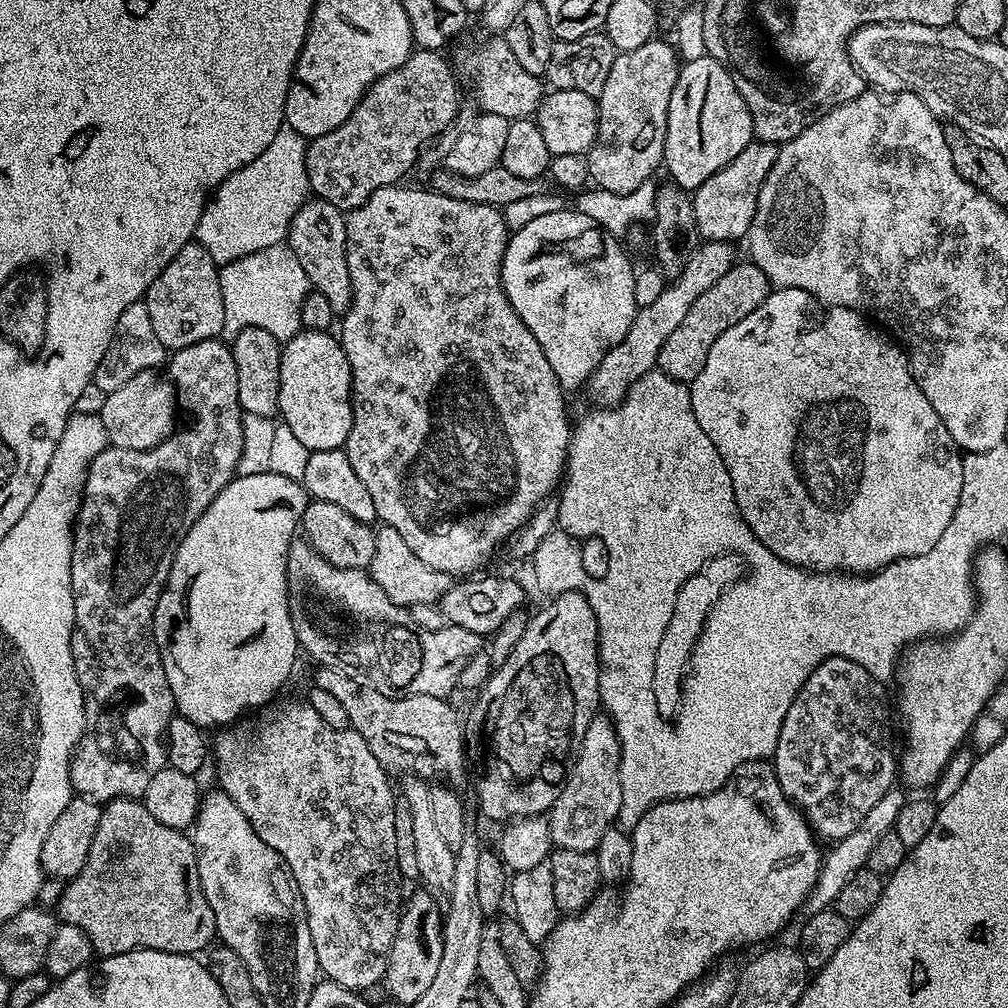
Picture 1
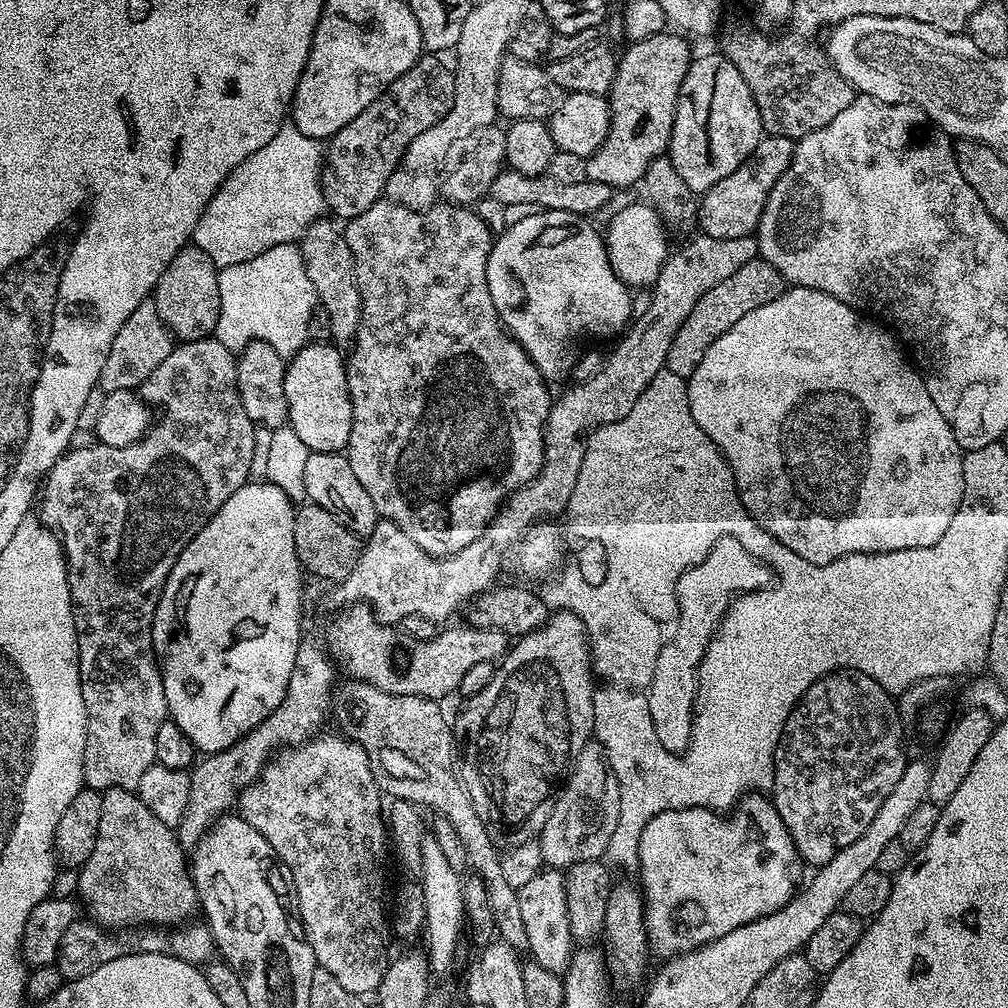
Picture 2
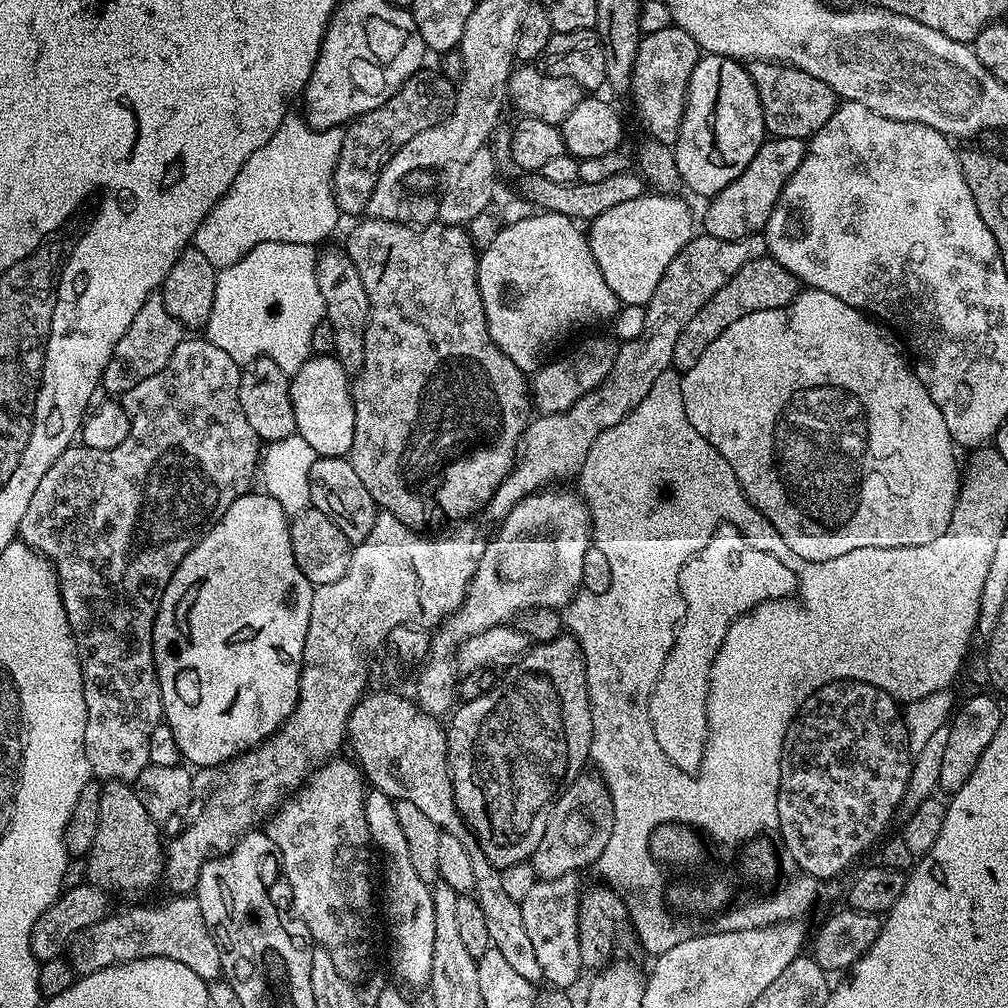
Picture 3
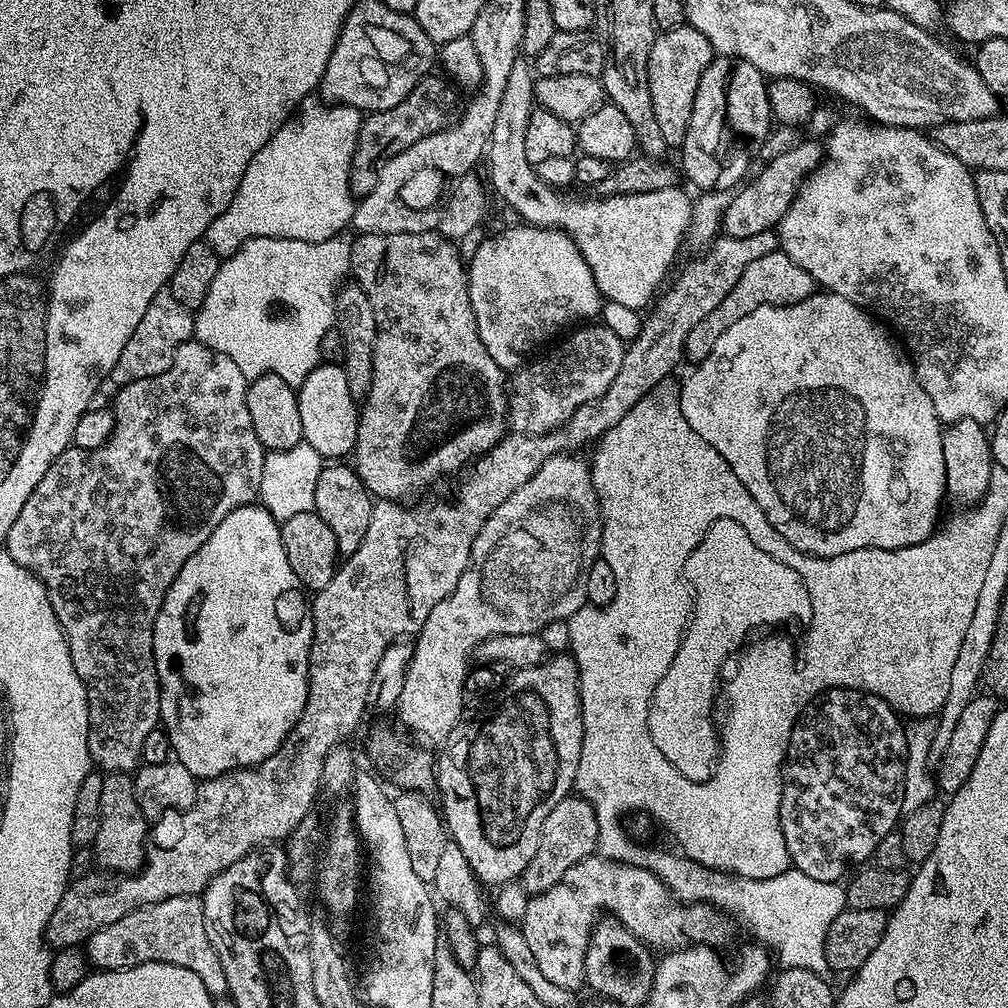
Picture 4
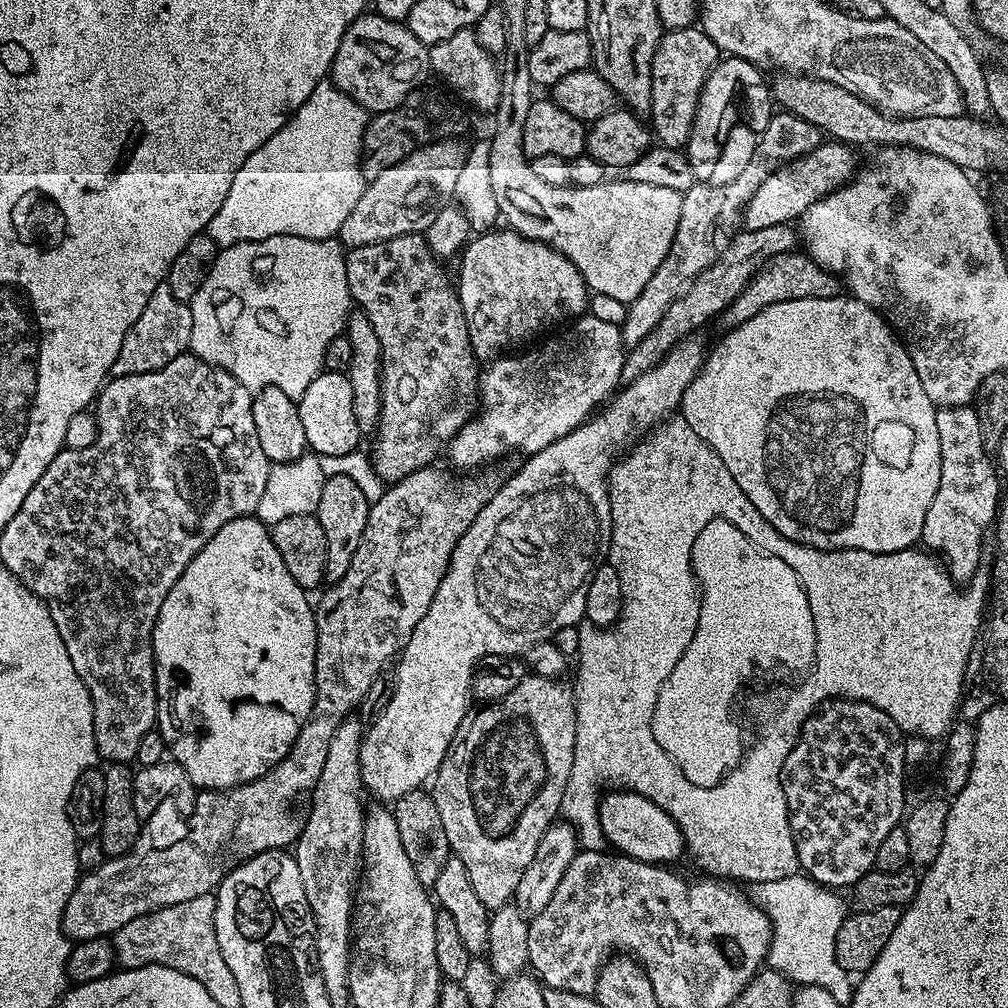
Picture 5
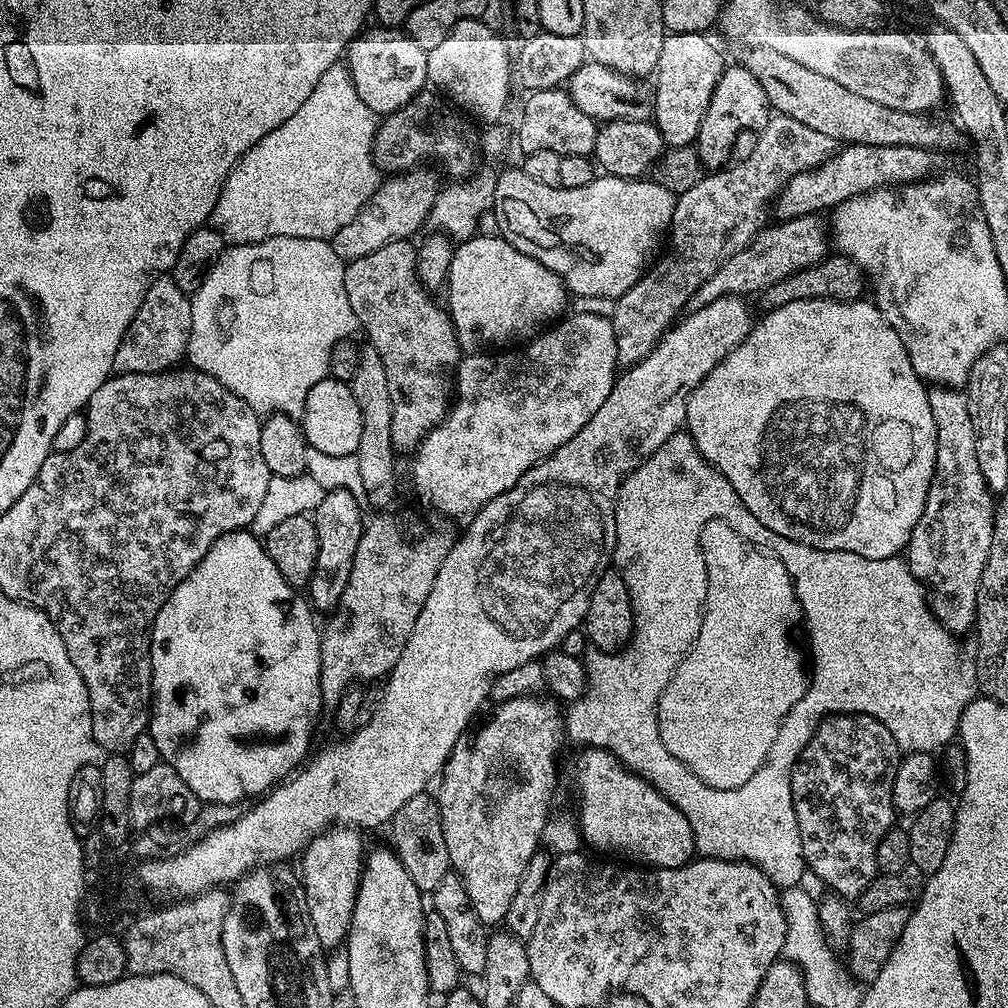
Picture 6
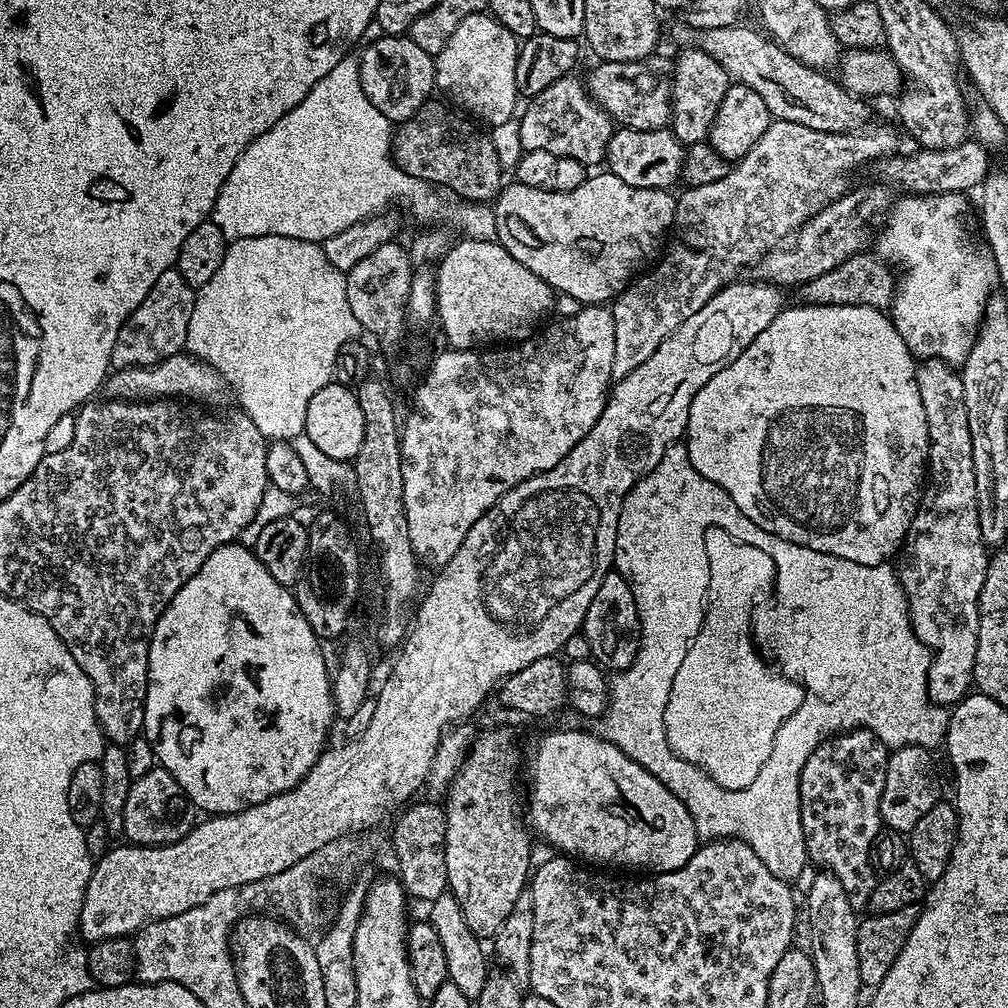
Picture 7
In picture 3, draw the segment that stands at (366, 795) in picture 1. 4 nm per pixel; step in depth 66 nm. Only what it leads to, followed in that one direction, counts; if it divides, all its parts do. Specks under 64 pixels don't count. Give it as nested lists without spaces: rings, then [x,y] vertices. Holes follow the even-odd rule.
[[[329,758],[271,813],[266,824],[268,837],[278,846],[284,876],[292,891],[292,911],[308,926],[308,934],[330,954],[338,974],[349,982],[364,972],[368,939],[372,936],[372,839],[366,820],[366,777],[359,763]]]

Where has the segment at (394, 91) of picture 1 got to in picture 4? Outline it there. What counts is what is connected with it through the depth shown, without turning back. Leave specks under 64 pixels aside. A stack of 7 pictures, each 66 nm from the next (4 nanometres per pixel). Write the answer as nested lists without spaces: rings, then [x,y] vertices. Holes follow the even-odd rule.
[[[425,75],[414,86],[414,90],[410,90],[410,94],[406,94],[406,98],[398,102],[398,106],[371,113],[361,123],[360,138],[356,142],[356,154],[352,158],[352,167],[355,171],[350,176],[350,187],[353,193],[365,194],[371,191],[376,184],[376,171],[381,163],[390,156],[397,156],[412,144],[414,139],[412,120],[420,120],[419,131],[424,134],[440,132],[443,128],[456,123],[458,119],[457,89],[447,79],[437,76]]]

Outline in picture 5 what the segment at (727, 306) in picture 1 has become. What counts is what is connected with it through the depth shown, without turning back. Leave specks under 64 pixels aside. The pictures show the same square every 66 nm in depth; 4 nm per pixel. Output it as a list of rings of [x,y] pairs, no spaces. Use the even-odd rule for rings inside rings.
[[[793,250],[775,256],[756,271],[756,277],[746,286],[746,290],[742,290],[742,294],[734,298],[734,302],[730,302],[730,306],[724,309],[723,327],[728,330],[736,328],[742,322],[754,318],[758,310],[766,310],[766,306],[774,306],[774,302],[790,302],[798,298],[834,298],[841,295],[841,292],[841,277],[818,266],[803,251]]]

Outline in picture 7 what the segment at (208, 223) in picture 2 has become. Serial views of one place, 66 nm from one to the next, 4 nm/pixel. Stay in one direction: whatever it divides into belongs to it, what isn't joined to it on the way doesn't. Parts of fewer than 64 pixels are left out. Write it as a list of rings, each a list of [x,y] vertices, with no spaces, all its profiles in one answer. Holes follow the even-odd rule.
[[[352,54],[344,56],[342,62],[338,62],[338,66],[334,66],[334,70],[330,70],[330,74],[326,74],[326,78],[318,81],[314,90],[310,90],[310,94],[306,94],[306,98],[302,98],[302,102],[298,102],[298,106],[294,106],[294,110],[290,110],[285,116],[278,118],[278,122],[274,122],[274,126],[270,126],[270,130],[266,130],[261,136],[254,138],[248,143],[246,150],[242,150],[238,162],[234,162],[234,170],[230,170],[226,182],[214,202],[210,217],[211,223],[217,224],[228,241],[254,238],[255,236],[285,236],[286,238],[323,242],[326,238],[334,238],[334,234],[342,234],[342,230],[354,226],[359,220],[366,220],[370,216],[383,213],[387,209],[384,207],[394,203],[395,200],[408,200],[409,210],[421,220],[421,225],[428,226],[439,221],[436,219],[444,212],[443,206],[440,205],[439,194],[441,195],[441,193],[425,181],[408,176],[396,165],[396,159],[392,156],[393,121],[388,120],[386,114],[382,114],[382,110],[378,110],[378,106],[374,106],[374,102],[370,102],[370,98],[366,98],[366,90],[362,90],[360,81],[360,60],[354,57],[355,55]]]

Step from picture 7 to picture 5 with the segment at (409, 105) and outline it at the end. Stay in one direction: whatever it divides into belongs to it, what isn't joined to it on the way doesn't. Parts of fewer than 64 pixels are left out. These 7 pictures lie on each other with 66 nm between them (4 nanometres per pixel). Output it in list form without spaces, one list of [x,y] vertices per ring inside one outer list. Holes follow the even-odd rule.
[[[368,10],[350,25],[346,34],[342,34],[330,79],[351,100],[360,104],[365,112],[385,112],[397,108],[414,89],[427,81],[424,79],[430,76],[428,49],[429,45],[414,38],[407,23],[387,20]]]

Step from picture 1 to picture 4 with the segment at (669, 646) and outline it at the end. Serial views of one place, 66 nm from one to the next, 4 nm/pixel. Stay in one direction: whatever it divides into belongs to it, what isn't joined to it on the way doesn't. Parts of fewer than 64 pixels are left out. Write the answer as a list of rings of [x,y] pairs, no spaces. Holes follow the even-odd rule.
[[[718,518],[710,530],[706,530],[702,542],[698,542],[696,549],[686,558],[684,578],[693,598],[692,619],[678,646],[678,654],[674,654],[674,662],[670,662],[670,670],[662,674],[662,682],[658,682],[652,691],[648,725],[650,738],[654,738],[654,746],[666,754],[666,762],[670,762],[678,774],[690,778],[690,782],[702,783],[712,778],[720,759],[721,737],[718,735],[718,720],[712,717],[712,707],[716,704],[716,694],[718,698],[718,689],[722,684],[720,671],[728,656],[735,657],[749,643],[748,635],[759,628],[776,630],[779,624],[788,624],[791,620],[811,621],[813,597],[806,590],[802,576],[762,550],[749,538],[742,525],[730,518]]]

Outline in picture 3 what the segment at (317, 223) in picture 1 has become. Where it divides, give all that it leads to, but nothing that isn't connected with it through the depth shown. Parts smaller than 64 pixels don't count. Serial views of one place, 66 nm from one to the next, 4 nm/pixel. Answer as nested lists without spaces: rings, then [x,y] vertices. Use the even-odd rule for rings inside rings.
[[[343,247],[328,248],[316,257],[318,290],[322,290],[324,315],[334,330],[335,357],[349,373],[359,373],[364,363],[364,331],[368,325],[368,295],[354,262]]]

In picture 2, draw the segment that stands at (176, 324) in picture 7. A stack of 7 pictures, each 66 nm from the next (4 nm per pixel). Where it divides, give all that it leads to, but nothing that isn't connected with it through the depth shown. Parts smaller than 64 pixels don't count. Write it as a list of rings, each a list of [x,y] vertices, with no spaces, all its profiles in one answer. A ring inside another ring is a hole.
[[[151,298],[141,302],[138,310],[122,322],[122,330],[118,330],[118,338],[110,346],[110,354],[106,354],[106,362],[102,366],[100,383],[101,393],[107,394],[114,390],[126,390],[127,392],[139,389],[141,384],[162,366],[166,354],[170,354],[174,347],[174,337],[162,322],[162,318],[156,309],[156,303]]]

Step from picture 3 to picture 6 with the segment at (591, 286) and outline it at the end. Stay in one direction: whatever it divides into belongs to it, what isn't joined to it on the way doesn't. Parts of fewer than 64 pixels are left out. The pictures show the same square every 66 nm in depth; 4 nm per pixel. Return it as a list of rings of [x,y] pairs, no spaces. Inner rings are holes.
[[[477,234],[468,241],[455,245],[446,283],[447,290],[446,311],[452,318],[456,337],[461,349],[464,350],[471,349],[468,348],[471,344],[476,350],[495,348],[504,350],[509,346],[523,345],[533,336],[539,336],[553,322],[559,321],[570,304],[570,292],[558,274],[547,269],[542,262],[516,249],[500,234],[494,236]]]

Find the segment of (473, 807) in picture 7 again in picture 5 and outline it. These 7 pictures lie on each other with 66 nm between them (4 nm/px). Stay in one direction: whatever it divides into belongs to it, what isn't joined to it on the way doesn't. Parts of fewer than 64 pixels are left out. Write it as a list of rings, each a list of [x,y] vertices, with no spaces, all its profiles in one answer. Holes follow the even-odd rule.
[[[535,674],[525,675],[505,696],[485,703],[471,714],[462,718],[458,730],[452,736],[452,744],[444,760],[440,763],[434,777],[434,795],[438,814],[442,817],[442,827],[446,829],[446,838],[451,855],[462,858],[462,866],[466,866],[466,874],[470,874],[470,886],[478,893],[478,898],[489,908],[495,910],[509,903],[518,890],[518,882],[522,882],[522,874],[526,874],[526,866],[534,858],[534,850],[538,850],[538,842],[542,842],[542,834],[554,823],[560,811],[562,794],[566,790],[566,782],[570,778],[570,770],[574,766],[574,738],[576,737],[576,698],[571,687],[564,685],[563,679],[551,680]]]

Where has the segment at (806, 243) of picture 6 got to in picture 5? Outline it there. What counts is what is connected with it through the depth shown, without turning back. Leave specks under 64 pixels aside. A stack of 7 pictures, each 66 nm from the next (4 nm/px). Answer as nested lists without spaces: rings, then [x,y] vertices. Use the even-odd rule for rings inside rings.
[[[792,224],[766,226],[766,230],[744,230],[731,237],[730,243],[721,251],[716,260],[694,283],[666,310],[662,322],[646,338],[632,348],[624,358],[621,381],[638,378],[646,370],[653,368],[679,340],[687,340],[695,328],[700,328],[711,316],[719,317],[724,309],[746,290],[746,286],[756,277],[758,271],[775,256],[793,251],[798,244],[798,236]],[[732,240],[732,245],[731,244]],[[729,247],[729,248],[728,248]]]

